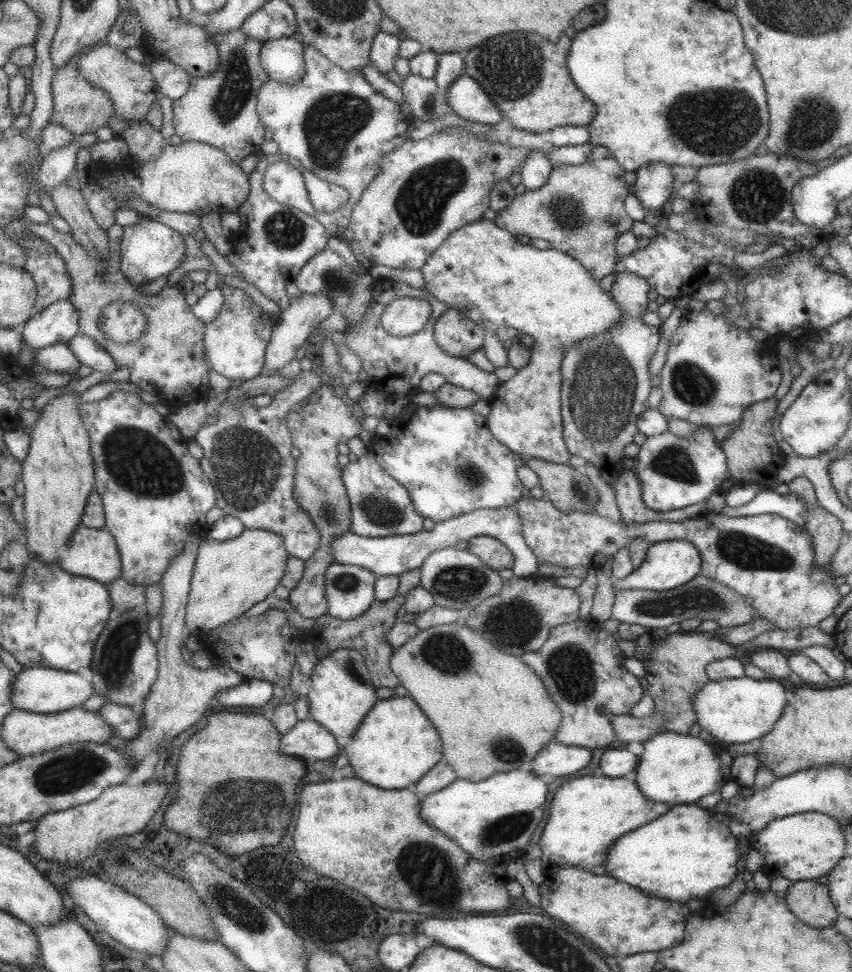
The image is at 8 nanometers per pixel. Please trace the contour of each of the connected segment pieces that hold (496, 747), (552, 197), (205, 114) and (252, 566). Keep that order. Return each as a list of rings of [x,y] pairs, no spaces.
[[[451,622],[451,624],[439,624],[439,626],[429,627],[417,633],[415,637],[407,640],[400,648],[394,649],[389,658],[388,665],[391,671],[395,673],[395,676],[397,676],[397,679],[399,679],[399,684],[405,688],[406,694],[417,703],[423,715],[436,728],[441,740],[442,756],[447,764],[453,768],[456,778],[478,781],[498,772],[507,772],[513,769],[521,770],[521,768],[527,767],[531,763],[531,760],[535,758],[537,752],[553,738],[553,734],[557,732],[557,728],[561,724],[559,708],[545,690],[541,679],[520,657],[500,652],[497,647],[484,640],[475,630],[471,630],[465,624],[462,626],[457,626],[455,622]]]
[[[593,146],[585,162],[553,167],[543,186],[515,195],[492,221],[513,236],[547,241],[551,248],[581,263],[598,281],[619,266],[614,243],[621,234],[630,231],[633,224],[623,209],[629,188],[623,180],[624,173],[607,148]]]
[[[239,29],[213,33],[212,39],[218,48],[219,65],[209,78],[190,78],[186,94],[172,101],[173,129],[181,141],[209,144],[212,148],[223,151],[234,164],[239,165],[243,157],[259,152],[266,132],[256,112],[259,88],[268,79],[260,65],[260,48],[263,42],[247,37]]]
[[[244,528],[239,536],[224,541],[203,537],[197,549],[190,581],[184,618],[185,632],[197,636],[243,616],[280,584],[287,556],[279,535],[261,528]]]

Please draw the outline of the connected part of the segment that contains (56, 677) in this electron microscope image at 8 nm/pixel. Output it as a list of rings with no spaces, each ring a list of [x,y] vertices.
[[[47,667],[22,668],[11,680],[11,705],[13,710],[38,714],[52,714],[80,707],[93,695],[92,684],[76,672],[55,670]]]

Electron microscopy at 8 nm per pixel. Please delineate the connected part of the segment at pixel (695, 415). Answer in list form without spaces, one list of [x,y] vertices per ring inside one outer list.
[[[703,307],[703,309],[699,311],[688,310],[681,317],[681,321],[679,321],[677,329],[675,329],[675,332],[673,332],[673,335],[671,335],[671,339],[669,339],[666,358],[659,376],[661,382],[658,389],[656,390],[659,396],[656,399],[655,407],[661,414],[663,414],[663,416],[669,416],[669,418],[687,421],[688,423],[693,423],[698,426],[702,425],[710,428],[711,426],[723,426],[723,424],[726,424],[727,426],[731,426],[731,428],[735,429],[737,428],[737,426],[739,426],[743,410],[745,410],[747,406],[759,402],[760,400],[767,400],[767,398],[773,398],[773,394],[775,394],[775,390],[777,390],[777,386],[781,381],[782,376],[779,360],[775,359],[775,357],[773,356],[775,356],[774,340],[759,341],[757,337],[752,336],[748,331],[731,325],[723,316],[712,314],[705,307]]]

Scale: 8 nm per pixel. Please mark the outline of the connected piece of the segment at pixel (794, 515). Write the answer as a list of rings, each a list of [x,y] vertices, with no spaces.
[[[771,489],[759,490],[747,504],[737,508],[725,505],[721,508],[720,513],[724,516],[745,516],[746,514],[755,516],[763,513],[777,513],[777,515],[793,521],[797,529],[805,528],[808,515],[805,510],[805,502],[799,496],[790,492],[778,494]]]

